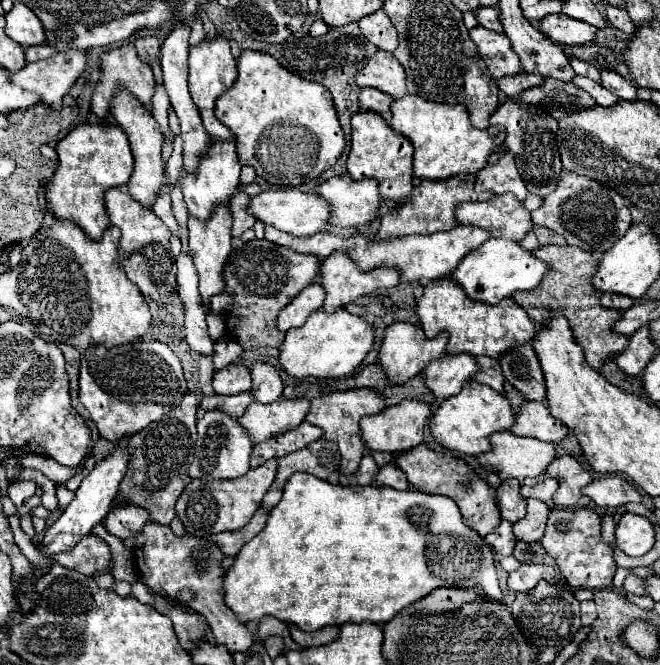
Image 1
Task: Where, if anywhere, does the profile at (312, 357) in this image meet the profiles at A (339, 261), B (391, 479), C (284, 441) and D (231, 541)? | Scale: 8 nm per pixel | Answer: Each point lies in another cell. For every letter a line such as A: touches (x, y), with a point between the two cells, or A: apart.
A: touches (334, 310)
B: apart
C: apart
D: apart

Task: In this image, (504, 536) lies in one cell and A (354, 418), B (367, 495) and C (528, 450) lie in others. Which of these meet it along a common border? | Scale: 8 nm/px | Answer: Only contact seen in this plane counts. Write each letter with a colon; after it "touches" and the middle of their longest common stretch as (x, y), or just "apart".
A: apart
B: touches (491, 546)
C: apart

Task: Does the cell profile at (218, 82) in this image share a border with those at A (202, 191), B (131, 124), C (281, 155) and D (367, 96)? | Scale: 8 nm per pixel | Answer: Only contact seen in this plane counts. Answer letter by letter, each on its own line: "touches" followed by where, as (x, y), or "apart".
A: touches (223, 140)
B: apart
C: touches (219, 97)
D: apart

